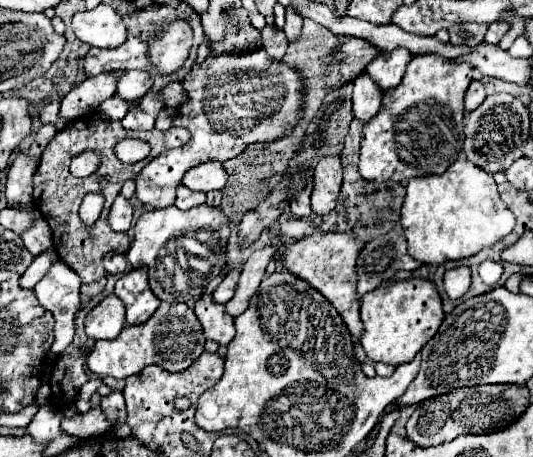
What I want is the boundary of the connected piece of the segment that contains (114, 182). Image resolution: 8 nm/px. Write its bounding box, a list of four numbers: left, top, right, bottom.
[33,108,189,298]

